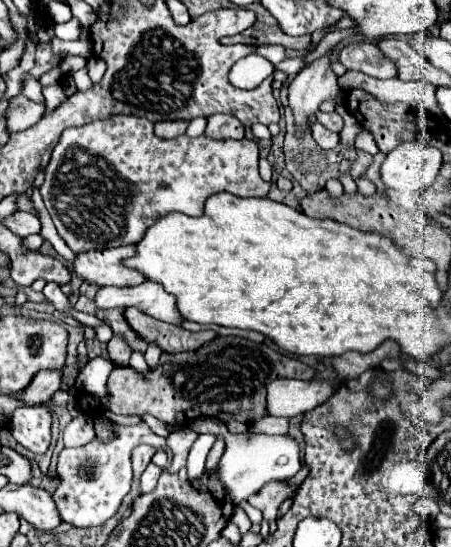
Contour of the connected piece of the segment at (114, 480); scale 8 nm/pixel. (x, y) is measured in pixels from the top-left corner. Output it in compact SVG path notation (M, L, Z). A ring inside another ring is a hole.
M147 424L117 426L115 440L107 444L101 444L95 438L83 448L65 448L59 454L57 464L57 476L61 478L61 484L53 494L61 520L79 528L101 526L107 522L119 510L125 494L131 490L131 452L139 444L167 450L167 438L157 436Z

